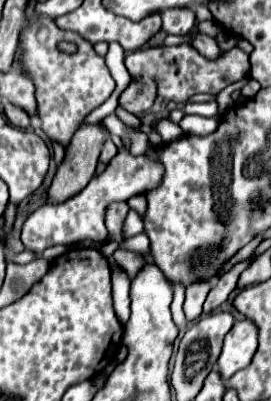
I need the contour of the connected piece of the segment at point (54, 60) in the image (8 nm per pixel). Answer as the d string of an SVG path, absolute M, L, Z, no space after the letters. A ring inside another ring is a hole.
M32 17L20 35L22 47L22 65L36 85L38 117L42 129L52 141L68 145L82 119L104 103L114 89L114 79L106 67L104 57L100 57L92 43L82 39L72 31L62 31L50 17ZM60 41L76 43L76 53L64 53L58 49Z

